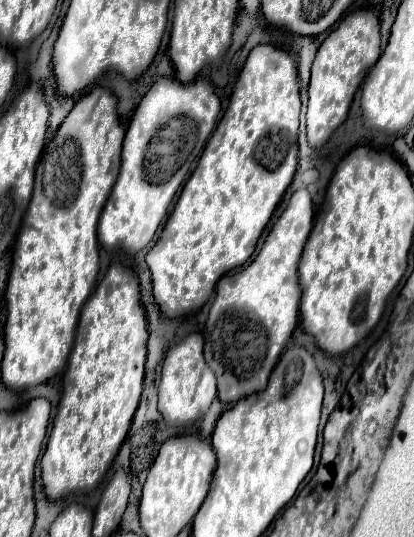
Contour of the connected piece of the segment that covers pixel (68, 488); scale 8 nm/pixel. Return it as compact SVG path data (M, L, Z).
M112 263L106 277L98 283L96 291L90 295L80 313L76 343L70 353L68 369L62 381L62 399L54 417L54 429L40 461L44 493L48 499L60 499L78 487L92 487L106 475L108 467L122 447L122 441L130 429L134 411L140 401L146 363L146 341L148 329L144 307L140 303L138 277L132 269L120 263Z

